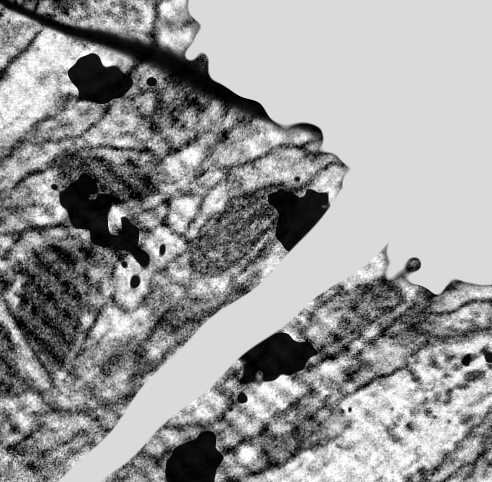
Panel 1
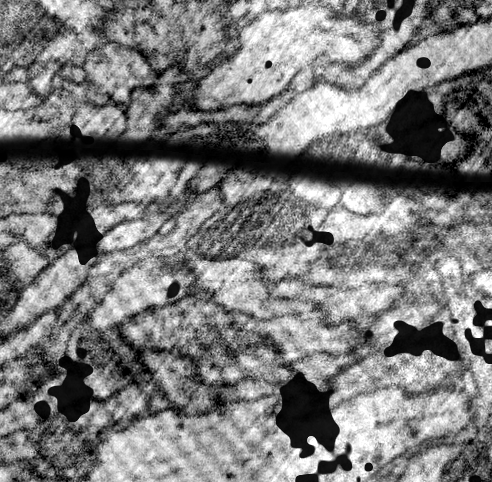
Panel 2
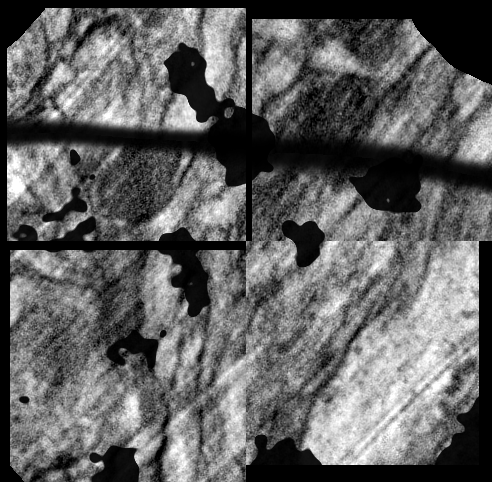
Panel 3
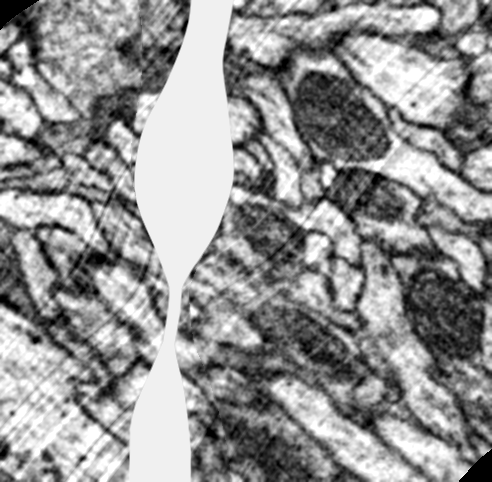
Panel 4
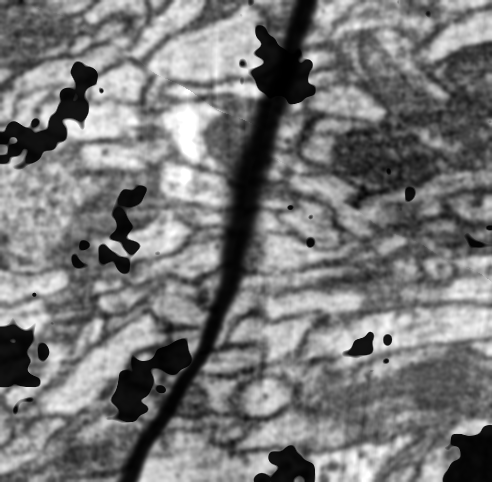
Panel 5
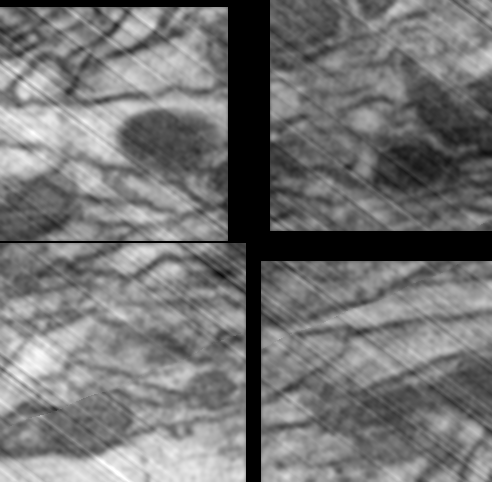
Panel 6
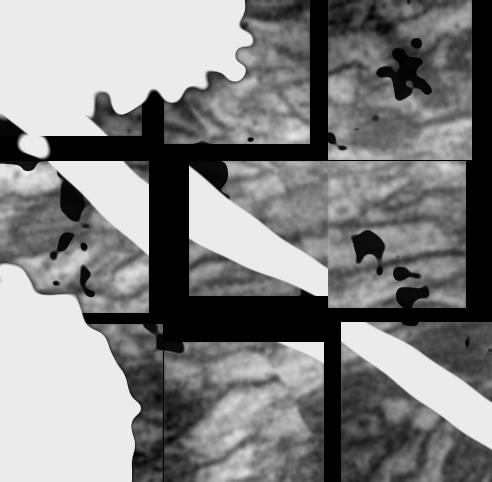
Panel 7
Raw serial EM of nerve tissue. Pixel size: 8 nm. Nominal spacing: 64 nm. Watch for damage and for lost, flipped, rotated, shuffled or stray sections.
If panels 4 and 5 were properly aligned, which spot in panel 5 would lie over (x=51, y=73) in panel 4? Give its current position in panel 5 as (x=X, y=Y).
(x=20, y=263)

